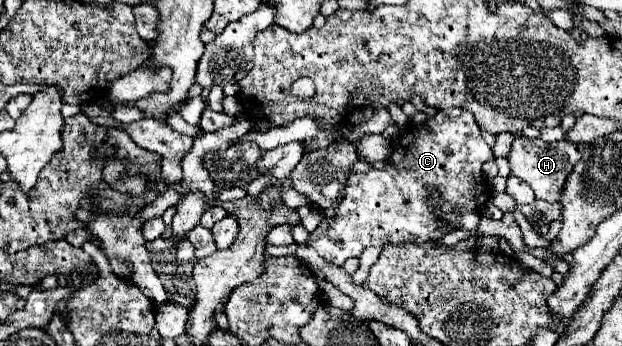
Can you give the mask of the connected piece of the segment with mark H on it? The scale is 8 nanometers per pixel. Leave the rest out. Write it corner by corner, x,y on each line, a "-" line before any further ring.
516,135
514,143
510,147
508,161
510,161
510,167
512,167
512,175
526,181
534,189
538,199
556,203
556,201
560,201
560,191
566,183
566,177
570,175
572,167
582,157
584,149
586,149
586,145
582,145
582,143
570,143
570,141
544,143
542,139
528,139
524,135

